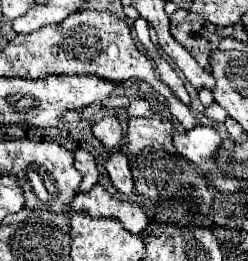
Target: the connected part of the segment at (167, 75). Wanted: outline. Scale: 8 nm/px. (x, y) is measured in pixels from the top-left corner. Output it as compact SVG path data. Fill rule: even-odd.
M156 51L156 55L150 55L150 57L152 57L152 61L154 61L154 65L156 65L158 73L160 73L160 79L174 91L174 95L176 95L184 105L190 105L190 95L188 95L188 91L184 89L184 83L180 81L180 77L176 75L176 71L172 71L172 67L160 57L158 51Z

